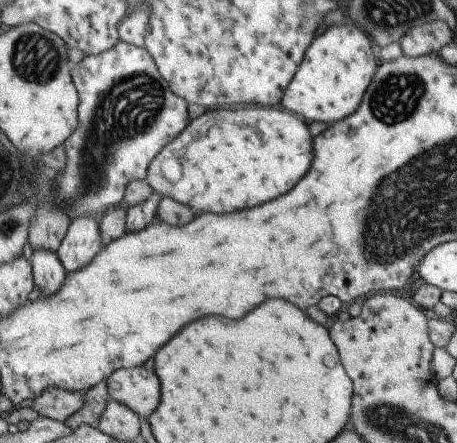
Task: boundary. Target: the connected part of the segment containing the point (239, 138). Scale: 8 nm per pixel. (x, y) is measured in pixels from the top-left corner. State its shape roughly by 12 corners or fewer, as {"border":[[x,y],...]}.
{"border":[[206,110],[148,180],[198,212],[290,192],[312,162],[298,114]]}

